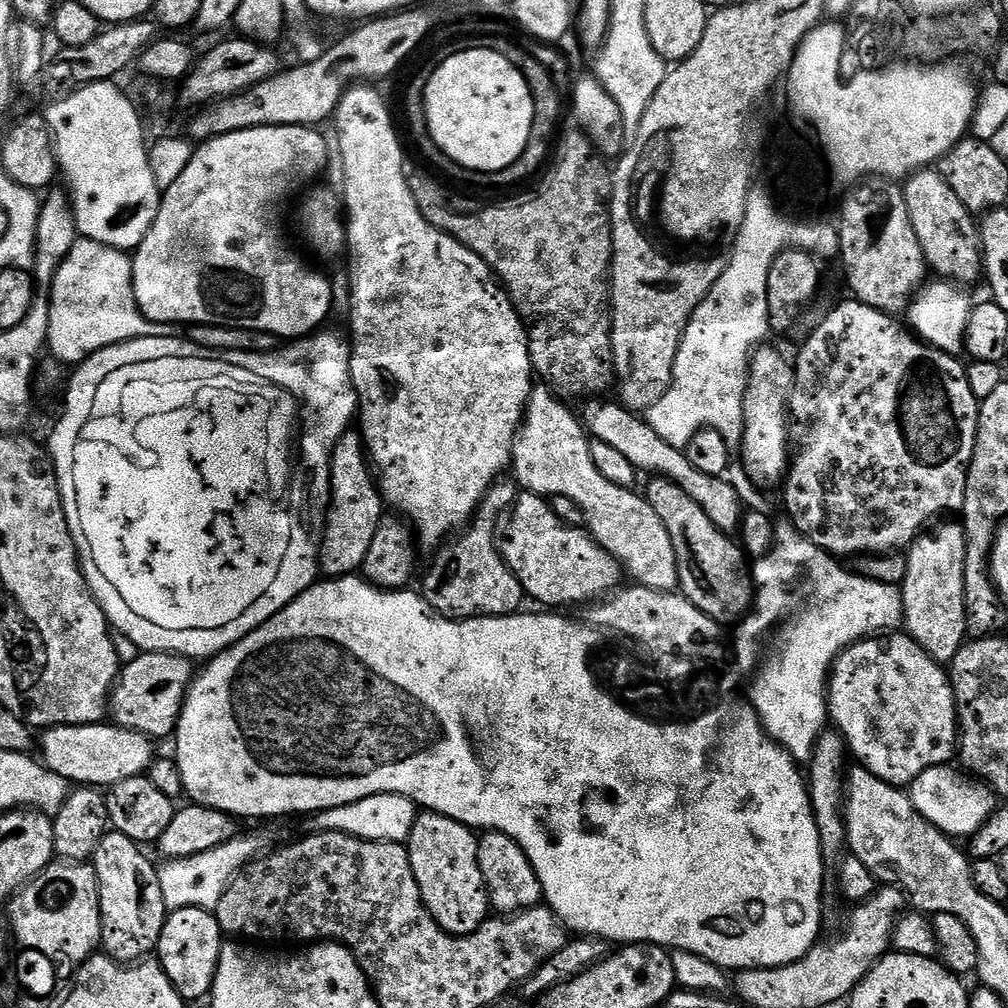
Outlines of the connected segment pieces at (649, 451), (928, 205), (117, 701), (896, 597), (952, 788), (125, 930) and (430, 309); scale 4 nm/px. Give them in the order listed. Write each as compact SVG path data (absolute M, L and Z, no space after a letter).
M592 398L583 405L585 408L584 412L582 411L582 422L593 439L607 442L613 446L614 450L620 451L638 472L646 471L652 476L664 476L681 486L682 490L685 490L686 494L689 494L690 498L694 499L694 502L697 502L698 506L706 512L710 522L718 526L720 532L739 533L740 523L744 520L746 504L742 499L742 492L740 496L739 490L728 481L728 478L703 474L693 466L687 453L662 441L662 438L658 437L658 434L641 415L629 411L617 401L604 402L606 401L603 399Z
M929 166L907 177L902 187L906 210L910 210L910 222L914 225L914 234L918 234L918 242L922 242L922 254L929 269L949 282L959 282L964 286L976 284L979 280L981 283L985 269L978 220L973 212L962 206L950 182L946 182L939 170Z
M140 652L132 661L123 665L116 678L116 687L110 697L110 720L117 728L135 730L143 736L159 742L163 736L171 737L176 731L176 723L180 720L180 711L184 708L184 700L188 697L188 688L194 679L194 664L187 656L179 656L173 652Z
M782 522L776 524L776 545L772 547L772 552L766 554L760 560L755 561L751 569L752 582L754 585L754 607L743 620L739 621L736 632L736 660L740 663L740 668L748 672L748 696L752 708L758 714L760 725L764 727L768 736L781 744L786 751L793 756L797 764L804 766L809 763L816 749L816 743L821 734L826 731L829 723L828 714L828 677L832 674L832 663L849 648L852 644L857 644L860 640L867 640L877 634L887 633L889 630L896 630L904 622L904 593L895 584L884 584L881 580L871 580L869 576L861 574L859 571L851 572L848 568L843 568L841 561L832 556L829 552L823 552L814 542L804 539L799 535L791 523Z
M940 764L936 768L918 774L918 778L910 785L912 805L945 836L971 838L976 831L996 813L998 797L987 784L968 774L961 774L948 764Z
M109 830L98 842L98 850L90 861L96 869L100 891L100 942L103 955L117 960L121 966L131 966L156 951L162 926L170 909L162 898L157 865L148 861L143 847L126 834Z
M364 82L349 88L334 113L336 128L340 131L340 160L344 163L342 204L346 209L348 230L346 261L348 260L348 272L352 275L350 347L352 381L356 387L358 401L358 431L366 445L371 463L378 473L378 483L385 505L410 521L421 549L436 550L453 533L463 529L471 521L484 496L492 488L493 482L499 480L513 467L512 452L516 449L516 438L520 435L520 425L524 422L528 399L532 397L534 369L532 355L528 349L527 327L516 313L516 307L512 305L507 292L494 279L492 269L488 267L486 261L478 258L478 254L462 246L453 236L447 236L445 232L426 222L418 202L414 202L409 173L404 173L404 148L400 145L400 136L396 133L392 112L376 88L379 87L369 86Z

